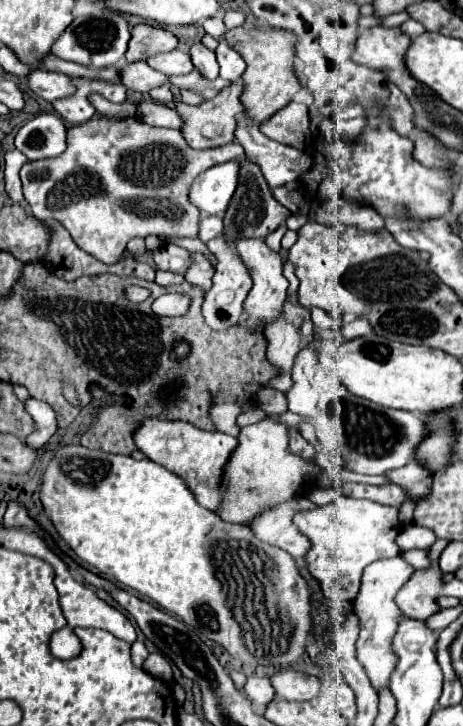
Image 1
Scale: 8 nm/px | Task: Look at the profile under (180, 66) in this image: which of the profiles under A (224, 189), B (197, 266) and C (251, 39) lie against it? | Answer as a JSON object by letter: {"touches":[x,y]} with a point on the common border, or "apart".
{"A":"apart","B":"apart","C":"apart"}

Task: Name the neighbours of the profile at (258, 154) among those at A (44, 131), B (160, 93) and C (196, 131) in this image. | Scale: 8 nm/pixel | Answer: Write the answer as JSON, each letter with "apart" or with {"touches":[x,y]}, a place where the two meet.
{"A":{"touches":[58,154]},"B":{"touches":[159,102]},"C":{"touches":[205,148]}}

